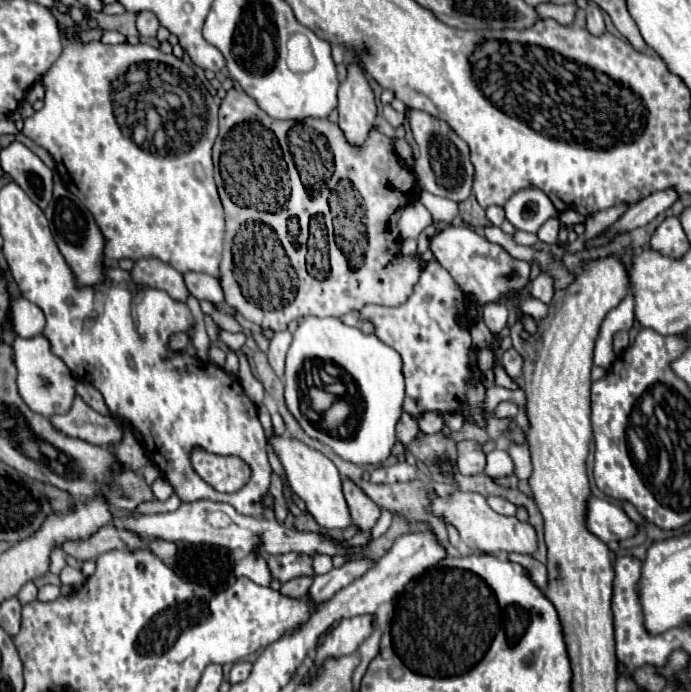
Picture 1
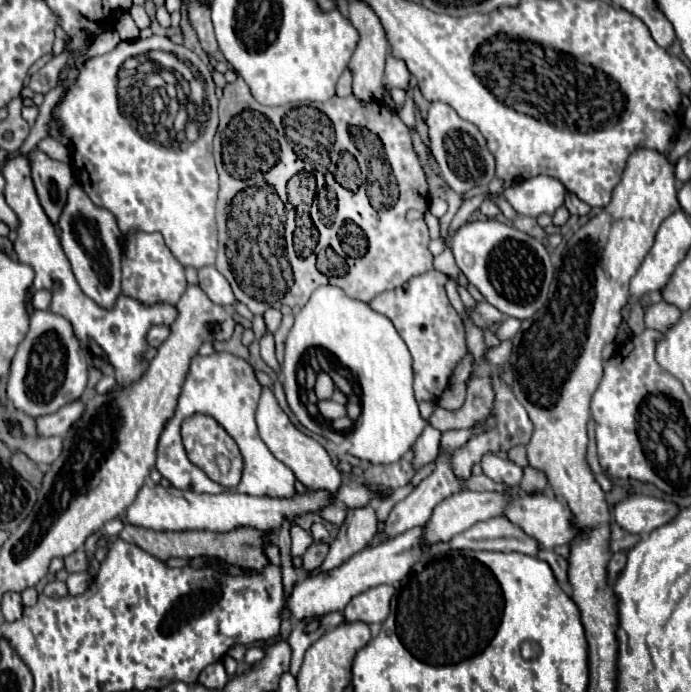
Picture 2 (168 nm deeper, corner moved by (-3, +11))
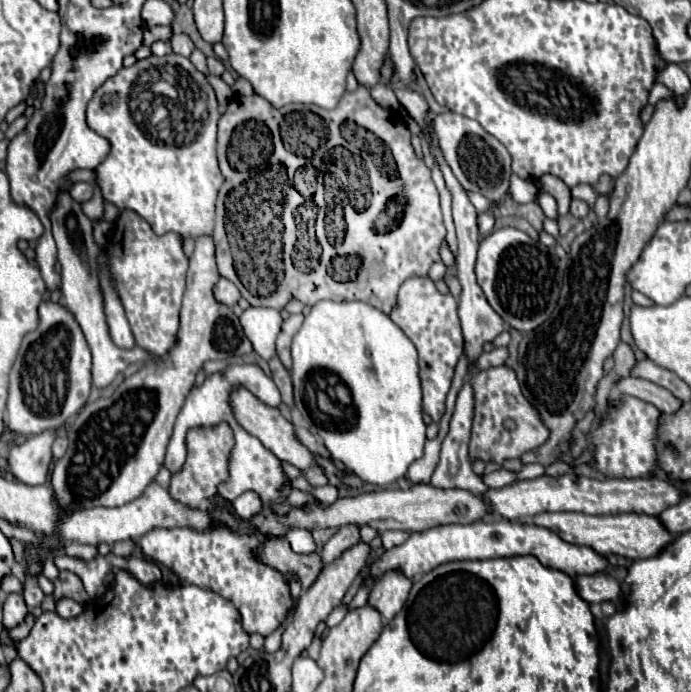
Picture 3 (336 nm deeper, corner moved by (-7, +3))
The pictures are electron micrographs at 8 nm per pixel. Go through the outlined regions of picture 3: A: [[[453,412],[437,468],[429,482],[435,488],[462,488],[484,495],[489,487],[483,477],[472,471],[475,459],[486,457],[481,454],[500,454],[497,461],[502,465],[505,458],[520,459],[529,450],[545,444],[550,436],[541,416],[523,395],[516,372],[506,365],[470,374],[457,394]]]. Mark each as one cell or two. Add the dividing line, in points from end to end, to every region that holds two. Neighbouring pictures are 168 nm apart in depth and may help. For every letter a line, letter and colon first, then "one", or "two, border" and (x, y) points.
A: two, border (468, 379), (473, 394), (473, 415), (468, 443), (468, 454), (472, 461)

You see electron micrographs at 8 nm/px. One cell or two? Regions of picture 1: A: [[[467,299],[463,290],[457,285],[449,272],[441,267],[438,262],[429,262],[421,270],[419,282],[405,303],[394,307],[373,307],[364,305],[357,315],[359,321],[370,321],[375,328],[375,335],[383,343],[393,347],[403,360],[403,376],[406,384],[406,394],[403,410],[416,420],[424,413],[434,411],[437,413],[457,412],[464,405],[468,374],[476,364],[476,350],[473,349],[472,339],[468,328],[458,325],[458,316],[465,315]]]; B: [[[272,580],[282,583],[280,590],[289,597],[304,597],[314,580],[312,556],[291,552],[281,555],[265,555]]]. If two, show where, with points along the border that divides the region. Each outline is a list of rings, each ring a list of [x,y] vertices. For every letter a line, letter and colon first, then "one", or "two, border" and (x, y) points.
A: one
B: two, border (313, 575), (300, 574), (286, 580), (282, 584)

